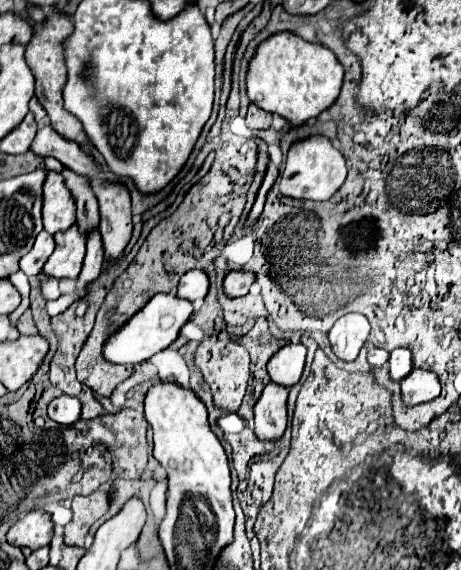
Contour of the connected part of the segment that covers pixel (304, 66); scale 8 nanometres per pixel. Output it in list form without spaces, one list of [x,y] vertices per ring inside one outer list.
[[[277,32],[263,40],[247,68],[247,94],[253,104],[267,112],[275,112],[299,126],[309,118],[317,118],[339,96],[343,82],[343,66],[335,54],[315,42],[307,42],[293,32]]]

